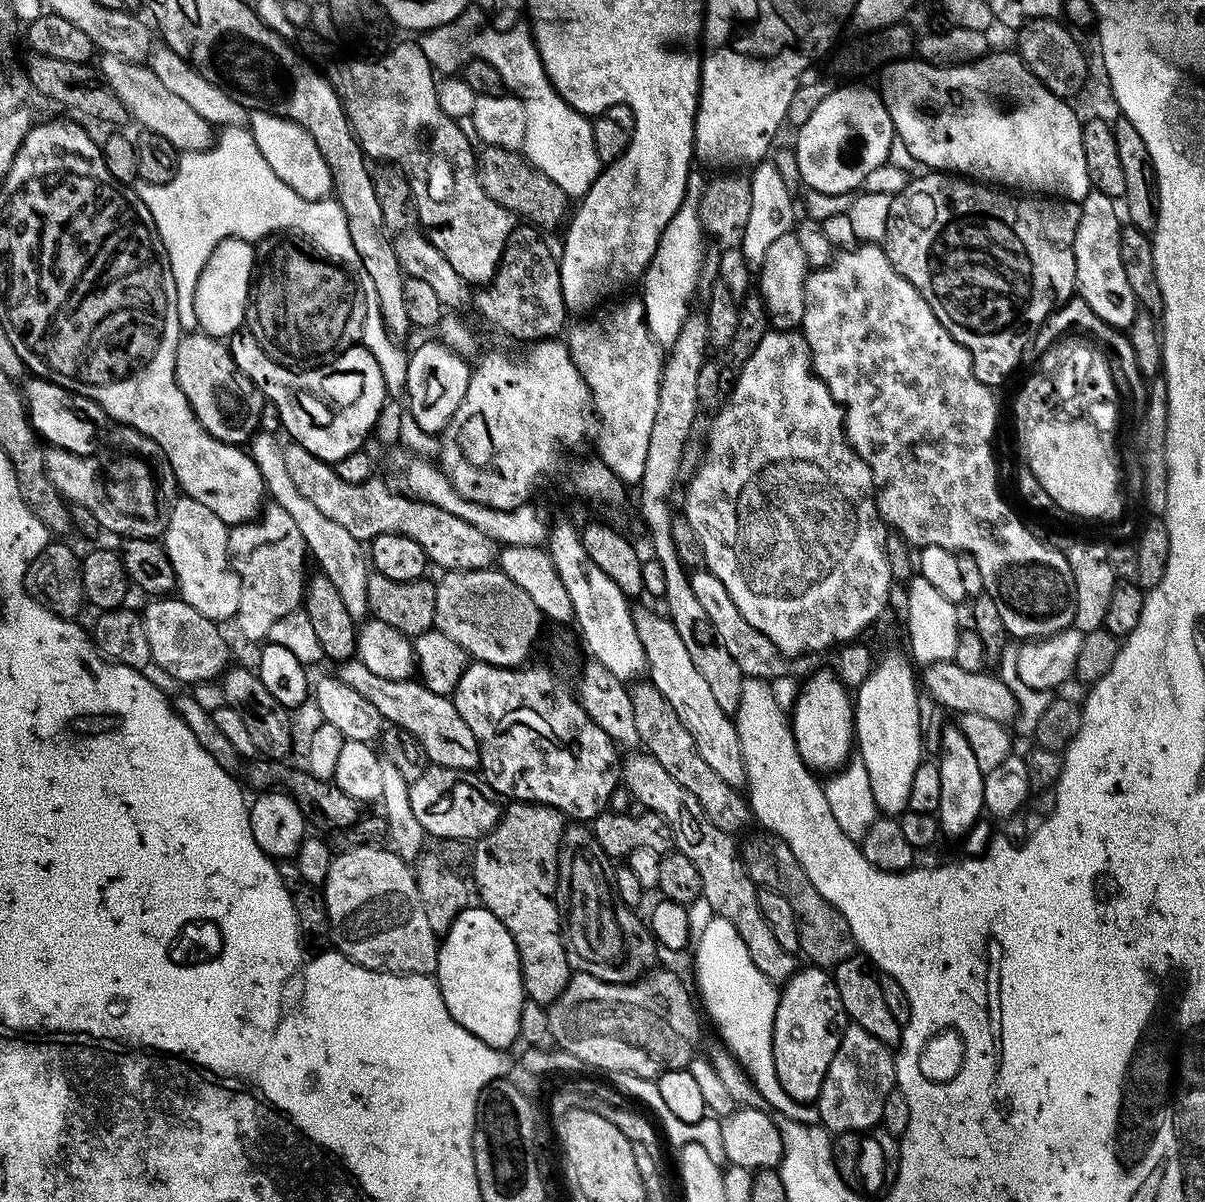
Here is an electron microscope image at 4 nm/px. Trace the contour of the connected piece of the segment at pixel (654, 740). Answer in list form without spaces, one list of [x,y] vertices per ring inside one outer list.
[[[651,682],[640,683],[631,685],[630,702],[634,706],[634,722],[638,726],[638,736],[643,751],[653,756],[658,766],[662,766],[662,770],[666,770],[666,774],[670,774],[670,778],[678,782],[678,786],[686,786],[686,790],[690,790],[690,794],[698,798],[702,810],[712,819],[714,826],[718,826],[718,830],[729,834],[742,831],[747,826],[748,820],[750,821],[750,805],[745,793],[718,778],[718,774],[710,770],[702,754],[698,754],[698,746],[690,730],[682,726],[674,706],[666,702],[662,690],[655,688]]]

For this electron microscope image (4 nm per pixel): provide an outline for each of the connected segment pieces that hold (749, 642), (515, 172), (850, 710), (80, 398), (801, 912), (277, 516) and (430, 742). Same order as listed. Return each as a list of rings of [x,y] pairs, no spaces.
[[[700,566],[689,575],[688,581],[698,603],[706,610],[706,618],[710,618],[710,626],[718,643],[724,647],[726,654],[730,654],[730,658],[734,658],[734,662],[738,662],[738,670],[745,678],[772,682],[775,681],[775,676],[780,676],[787,670],[789,661],[784,653],[774,646],[774,642],[770,642],[770,638],[766,638],[766,634],[754,630],[754,626],[750,626],[746,618],[742,618],[742,610],[734,606],[734,598],[726,594],[726,586],[718,582],[714,573],[708,571],[707,567]]]
[[[485,147],[478,156],[478,171],[480,173],[480,185],[482,190],[494,202],[498,202],[509,212],[522,215],[533,225],[541,229],[556,228],[565,223],[569,215],[570,198],[546,174],[540,171],[528,161],[527,157],[516,150],[506,148]]]
[[[835,671],[814,672],[807,677],[809,680],[805,682],[792,712],[790,708],[792,737],[802,762],[813,773],[835,774],[843,769],[854,752],[854,700]]]
[[[47,378],[32,379],[36,380],[26,387],[26,403],[33,428],[53,447],[65,448],[79,456],[91,456],[101,447],[104,427],[110,424],[110,417],[102,405]]]
[[[775,834],[764,835],[768,836],[756,836],[753,840],[748,840],[742,844],[742,859],[750,878],[760,888],[774,890],[778,894],[782,894],[782,898],[786,898],[786,902],[790,902],[790,910],[794,910],[796,921],[800,924],[799,951],[805,952],[812,959],[809,961],[813,965],[825,970],[835,969],[836,965],[843,963],[844,960],[849,960],[858,948],[846,918],[842,918],[840,911],[830,902],[826,902],[826,898],[822,898],[822,894],[818,894],[818,890],[808,879],[807,870],[798,862],[798,858],[794,858],[794,850],[790,850],[790,846],[779,836]]]
[[[272,502],[255,520],[229,527],[228,555],[232,569],[240,579],[240,605],[234,624],[240,627],[246,639],[263,641],[274,622],[299,611],[303,605],[308,581],[308,574],[305,574],[308,563],[305,539],[294,518],[286,514],[282,505]]]
[[[358,658],[345,660],[339,665],[338,675],[350,690],[358,690],[378,714],[391,727],[406,730],[426,750],[429,761],[441,768],[462,768],[472,770],[480,763],[480,747],[466,722],[458,714],[456,707],[452,705],[447,696],[434,694],[425,688],[419,679],[409,678],[407,680],[391,680],[390,678],[378,678]]]

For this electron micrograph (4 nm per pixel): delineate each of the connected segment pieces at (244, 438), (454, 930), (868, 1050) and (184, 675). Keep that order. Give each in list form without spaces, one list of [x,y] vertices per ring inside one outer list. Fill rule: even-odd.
[[[199,330],[185,331],[176,351],[176,381],[200,424],[214,439],[244,446],[257,435],[256,420],[262,416],[262,389],[246,374],[242,374],[242,370],[238,370],[231,347],[223,339]],[[220,386],[230,386],[232,390],[240,392],[252,410],[234,410],[234,396],[220,396]]]
[[[469,906],[454,918],[450,930],[443,933],[438,944],[434,979],[446,1002],[446,1010],[450,1010],[467,1032],[501,1050],[517,1043],[520,1015],[526,1003],[520,956],[514,938],[489,908]]]
[[[855,1026],[843,1029],[840,1045],[830,1062],[830,1070],[822,1082],[819,1100],[815,1101],[820,1111],[820,1124],[828,1127],[832,1134],[842,1132],[868,1132],[881,1123],[884,1118],[884,1103],[890,1093],[897,1087],[896,1056],[891,1052],[889,1045],[883,1044],[878,1038],[866,1034],[866,1030]]]
[[[178,596],[154,598],[141,616],[144,635],[150,642],[151,661],[172,679],[184,684],[219,679],[231,665],[230,646],[222,636],[219,623],[208,619]]]

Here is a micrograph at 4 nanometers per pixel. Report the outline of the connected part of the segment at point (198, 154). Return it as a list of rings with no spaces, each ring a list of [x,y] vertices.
[[[225,127],[221,132],[221,136],[219,133],[218,139],[211,146],[203,150],[185,151],[179,157],[176,173],[170,183],[141,183],[138,188],[142,202],[146,202],[158,226],[163,253],[170,260],[181,313],[191,314],[194,310],[194,290],[198,274],[202,274],[202,266],[206,266],[212,251],[229,238],[253,238],[259,232],[276,232],[279,228],[289,228],[292,232],[305,232],[306,235],[313,236],[328,251],[325,252],[327,259],[344,266],[359,265],[358,250],[354,248],[349,222],[339,200],[302,199],[274,173],[260,154],[247,127]]]

